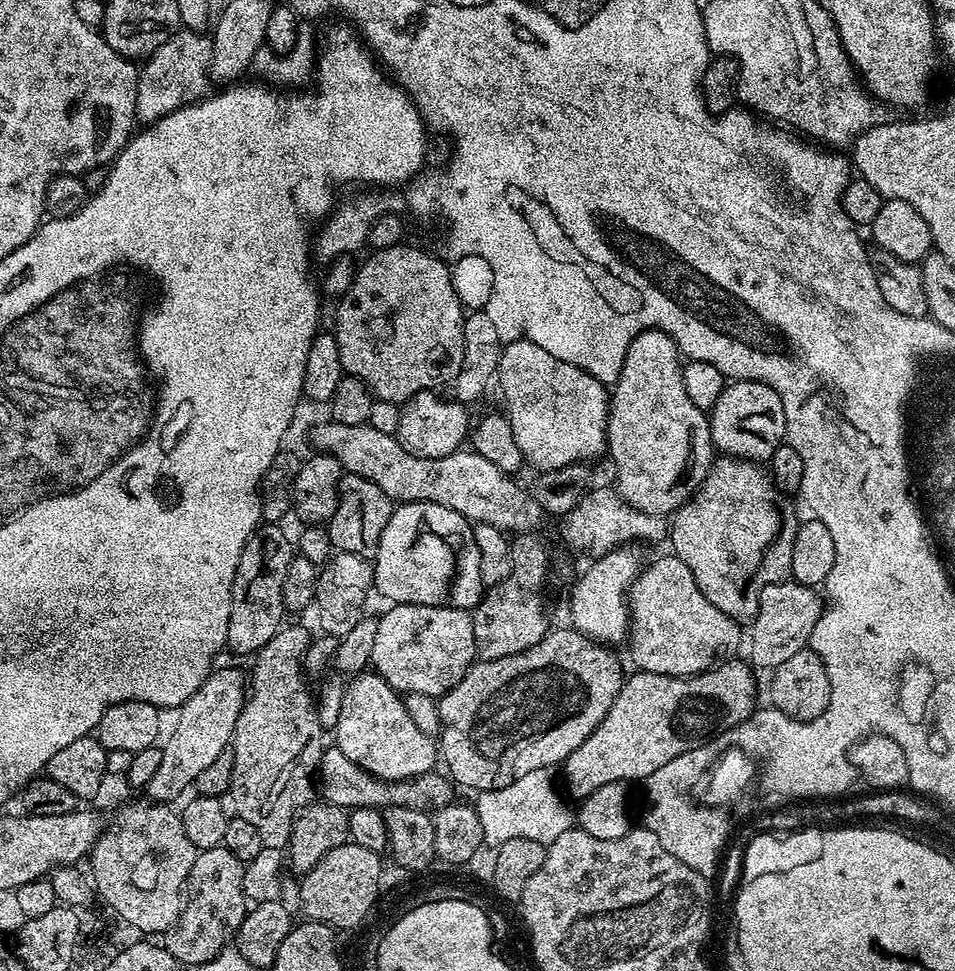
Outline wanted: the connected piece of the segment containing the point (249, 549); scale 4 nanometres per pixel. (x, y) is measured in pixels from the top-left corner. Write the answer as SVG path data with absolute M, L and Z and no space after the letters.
M264 522L252 533L242 550L236 577L232 583L232 605L228 623L227 647L240 656L251 657L262 650L270 638L280 631L286 613L282 602L282 581L286 579L286 566L294 555L294 544L276 522Z

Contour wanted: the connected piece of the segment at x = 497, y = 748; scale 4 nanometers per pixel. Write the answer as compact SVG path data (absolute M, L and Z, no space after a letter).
M565 626L557 632L549 631L542 642L530 646L530 650L522 650L522 654L497 660L477 659L468 673L438 700L438 752L442 764L448 767L447 775L457 785L473 788L473 793L479 794L510 786L522 774L539 768L548 770L553 767L551 764L563 765L566 757L594 734L610 706L614 706L614 698L618 698L626 676L620 673L620 664L612 652L615 651Z

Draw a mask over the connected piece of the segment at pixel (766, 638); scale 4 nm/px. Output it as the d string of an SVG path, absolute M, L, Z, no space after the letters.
M792 578L766 586L766 590L762 590L758 614L740 633L739 659L756 670L774 670L782 666L786 658L805 651L814 634L814 626L818 626L818 618L826 607L819 595L821 593L815 587L797 583Z

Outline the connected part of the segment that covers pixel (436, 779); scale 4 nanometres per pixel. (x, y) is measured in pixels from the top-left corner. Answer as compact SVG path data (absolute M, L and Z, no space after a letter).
M335 746L325 747L321 753L318 767L318 778L320 774L321 796L327 803L337 805L339 808L351 810L353 808L393 808L404 806L408 809L422 809L427 811L431 806L444 807L453 801L453 783L439 771L424 772L414 779L384 781L372 776L369 772L362 771L356 763L350 762L342 754L340 748Z

